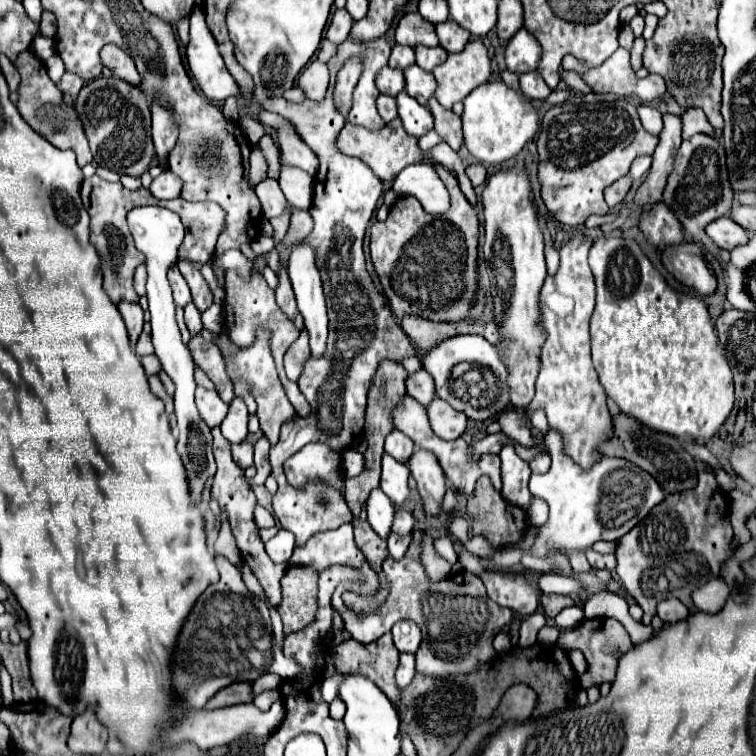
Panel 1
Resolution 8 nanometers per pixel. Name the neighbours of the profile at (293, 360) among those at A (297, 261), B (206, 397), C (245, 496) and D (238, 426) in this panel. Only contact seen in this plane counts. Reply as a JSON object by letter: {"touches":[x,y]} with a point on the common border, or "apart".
{"A":{"touches":[308,341]},"B":"apart","C":"apart","D":"apart"}

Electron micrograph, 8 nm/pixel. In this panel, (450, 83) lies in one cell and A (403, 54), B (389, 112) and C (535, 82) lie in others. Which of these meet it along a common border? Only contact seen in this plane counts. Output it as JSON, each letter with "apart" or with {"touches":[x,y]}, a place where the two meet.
{"A":"apart","B":"apart","C":"apart"}

